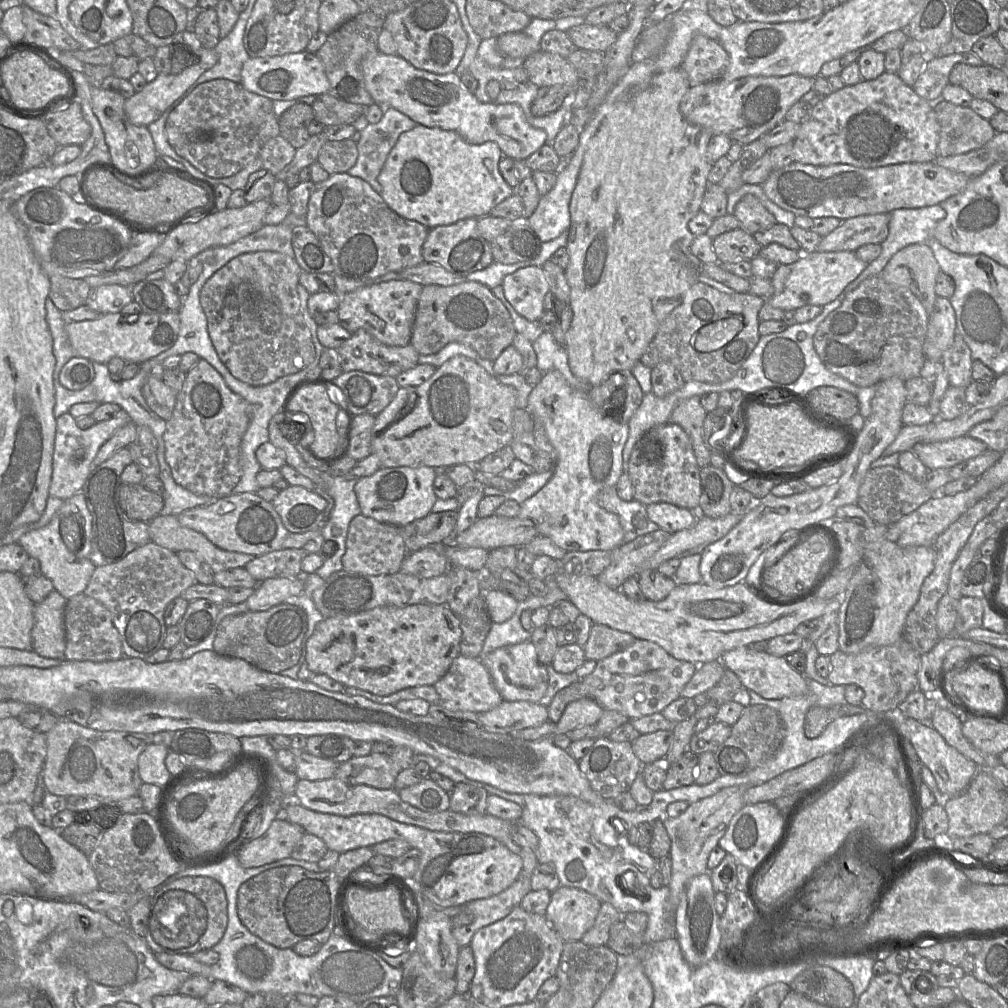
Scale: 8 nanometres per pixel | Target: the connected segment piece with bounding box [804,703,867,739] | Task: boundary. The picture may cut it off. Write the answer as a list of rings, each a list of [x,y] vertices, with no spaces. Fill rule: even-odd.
[[[844,704],[841,706],[811,707],[804,720],[804,733],[807,738],[818,738],[834,720],[843,716],[862,714],[867,711],[863,706]]]

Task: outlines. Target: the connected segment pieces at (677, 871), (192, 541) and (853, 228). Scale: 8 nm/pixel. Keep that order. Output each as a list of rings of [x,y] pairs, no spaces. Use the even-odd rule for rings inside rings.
[[[731,786],[718,791],[716,794],[701,799],[697,802],[689,804],[688,808],[678,817],[670,818],[666,817],[662,822],[668,832],[671,840],[671,848],[669,852],[669,857],[672,861],[672,877],[669,884],[670,897],[669,897],[669,916],[674,917],[674,927],[675,927],[675,911],[680,901],[684,897],[684,892],[686,888],[694,877],[706,873],[708,871],[707,861],[710,852],[718,845],[719,840],[725,834],[727,827],[733,818],[733,816],[741,810],[745,803],[743,801],[743,795],[747,789],[751,787],[748,786]]]
[[[159,515],[148,524],[152,543],[175,553],[191,551],[206,562],[214,573],[244,567],[256,557],[217,547],[205,535],[182,526],[175,515]]]
[[[890,213],[860,215],[843,220],[840,226],[822,237],[817,246],[818,252],[852,251],[865,244],[881,244],[889,234]]]

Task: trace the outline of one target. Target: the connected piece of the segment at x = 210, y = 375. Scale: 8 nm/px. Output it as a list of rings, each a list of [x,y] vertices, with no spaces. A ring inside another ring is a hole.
[[[206,360],[199,362],[186,373],[171,418],[166,421],[162,436],[165,446],[165,460],[175,482],[192,493],[214,499],[232,494],[241,477],[240,446],[251,421],[251,405],[239,394],[233,392],[221,374]]]

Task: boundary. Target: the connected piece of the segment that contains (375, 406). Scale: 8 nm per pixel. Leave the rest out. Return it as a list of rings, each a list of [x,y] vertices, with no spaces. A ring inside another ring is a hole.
[[[358,370],[343,372],[333,380],[342,389],[347,406],[356,415],[377,416],[390,404],[400,388],[394,377]]]

